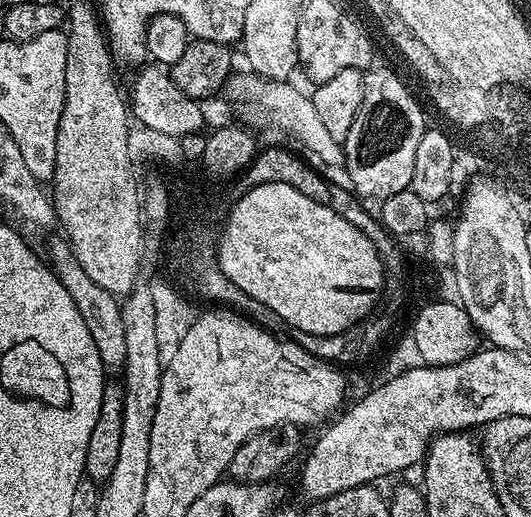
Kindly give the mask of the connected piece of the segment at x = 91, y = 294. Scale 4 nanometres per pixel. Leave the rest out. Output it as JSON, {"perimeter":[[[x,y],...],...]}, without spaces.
{"perimeter":[[[59,238],[52,239],[48,243],[47,258],[50,260],[50,266],[62,281],[62,285],[66,285],[66,293],[70,293],[74,305],[78,305],[78,313],[82,313],[82,321],[86,321],[86,329],[90,329],[90,337],[94,337],[94,346],[98,349],[98,357],[104,362],[105,368],[123,368],[126,361],[126,333],[122,326],[121,300],[115,295],[106,293],[98,285],[94,285],[94,281],[90,281],[90,276],[86,274],[86,269],[78,265],[67,238]]]}

